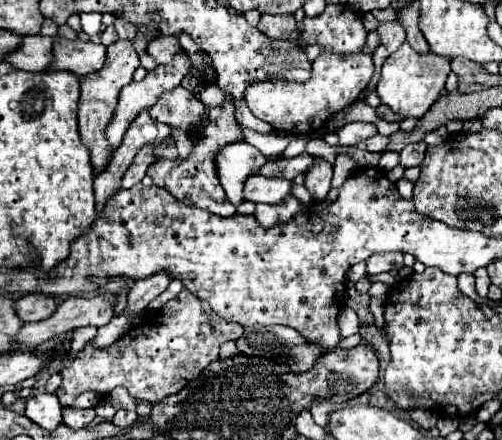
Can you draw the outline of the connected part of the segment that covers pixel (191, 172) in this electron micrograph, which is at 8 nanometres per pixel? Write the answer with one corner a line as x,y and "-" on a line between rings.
228,101
222,107
208,109
208,121
202,121
200,125
192,127
190,135
196,135
192,155
186,161
184,159
174,159
174,161
160,159
160,161
156,161
154,165
148,167
148,177
152,177
156,187
166,189
168,193
172,193
178,201
182,201
186,205
206,209
208,213
218,215
218,217
232,217
236,213
236,207
228,201
228,197
224,197
224,189
222,189
222,185
218,181
218,175
216,175
214,155
224,145
244,139
242,131
240,131
240,125
234,117
234,103

